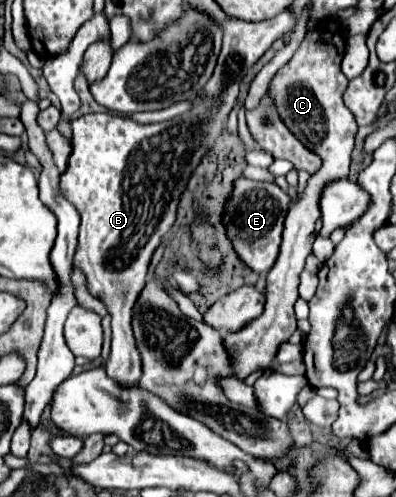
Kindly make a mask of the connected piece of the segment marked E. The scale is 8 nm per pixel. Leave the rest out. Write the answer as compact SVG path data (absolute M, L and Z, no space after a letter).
M239 177L233 181L233 191L223 209L223 225L227 229L227 237L237 257L251 271L267 273L273 267L279 255L287 205L289 205L289 195L275 183L251 181L245 177Z

